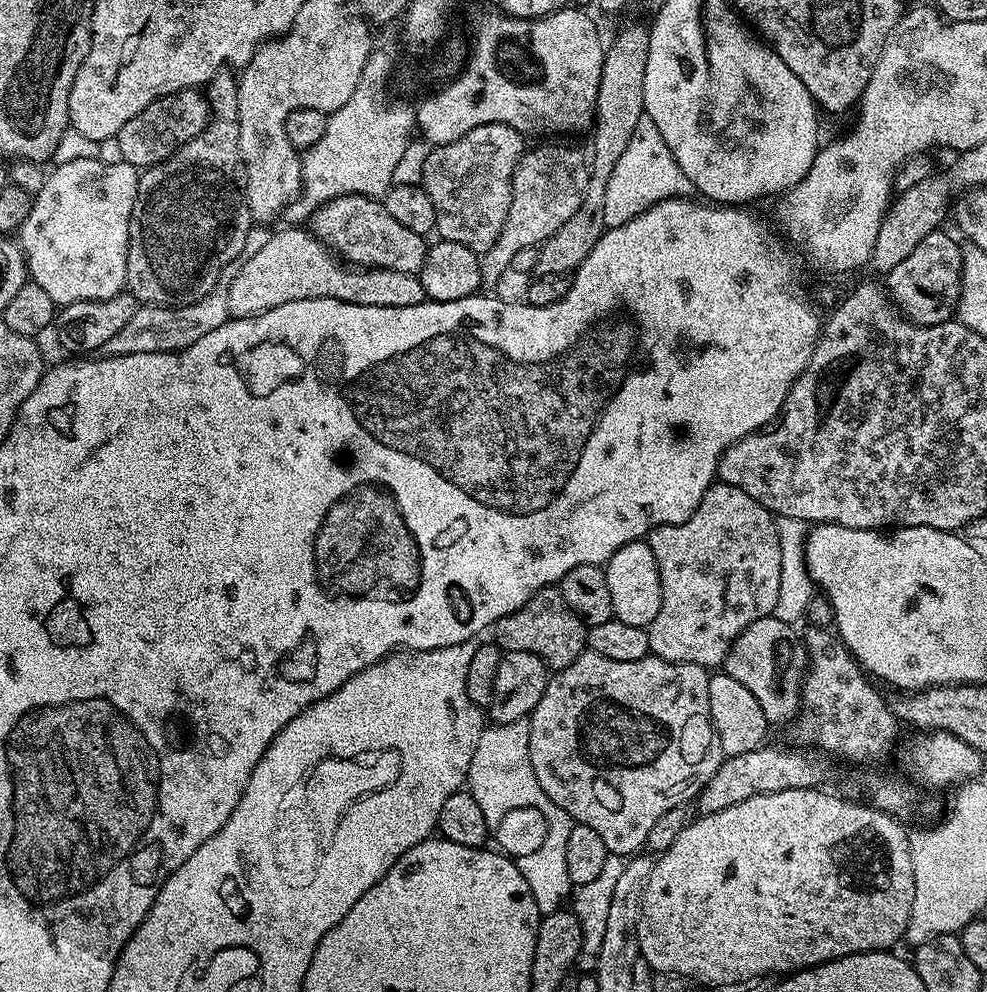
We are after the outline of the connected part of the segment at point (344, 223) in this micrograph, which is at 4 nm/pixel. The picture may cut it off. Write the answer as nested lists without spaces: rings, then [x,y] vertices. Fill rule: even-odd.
[[[346,194],[326,202],[313,213],[310,219],[310,231],[316,239],[325,244],[329,252],[339,257],[341,261],[357,268],[381,268],[419,273],[429,250],[425,237],[414,234],[414,230],[406,230],[406,226],[401,226],[379,199],[371,196]]]

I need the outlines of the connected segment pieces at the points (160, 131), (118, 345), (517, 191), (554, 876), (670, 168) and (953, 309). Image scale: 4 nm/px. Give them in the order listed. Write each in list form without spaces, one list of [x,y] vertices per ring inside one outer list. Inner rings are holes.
[[[187,88],[158,98],[150,102],[142,114],[134,114],[134,118],[130,118],[130,122],[126,122],[126,126],[122,126],[122,130],[114,137],[114,145],[120,151],[119,159],[123,163],[133,164],[137,170],[152,168],[168,160],[186,142],[202,134],[209,119],[207,95],[203,91]]]
[[[227,283],[217,284],[209,296],[182,308],[163,308],[157,304],[146,304],[137,307],[134,318],[106,342],[102,352],[105,356],[125,356],[126,354],[154,354],[155,352],[180,352],[186,346],[194,346],[198,338],[218,330],[230,319],[228,314]]]
[[[540,144],[537,148],[529,147],[520,158],[520,165],[514,170],[512,179],[512,201],[510,214],[506,214],[506,222],[502,226],[502,234],[498,234],[498,242],[490,246],[480,256],[480,286],[484,290],[492,290],[496,283],[511,269],[514,254],[518,250],[535,248],[544,243],[556,233],[562,222],[570,219],[570,214],[582,206],[582,194],[588,185],[588,166],[586,156],[579,152],[572,144]]]
[[[522,719],[509,724],[492,724],[485,727],[478,738],[478,746],[474,746],[474,758],[470,758],[467,791],[476,788],[476,795],[480,796],[478,806],[484,808],[484,780],[508,780],[512,784],[512,792],[516,792],[516,800],[512,804],[530,806],[542,810],[546,818],[546,841],[531,854],[524,854],[515,859],[526,884],[530,886],[534,902],[541,914],[559,911],[566,896],[571,895],[572,883],[566,867],[566,842],[570,839],[570,830],[574,821],[562,806],[550,802],[550,798],[538,786],[538,778],[534,778],[534,766],[530,766],[530,734],[528,720]]]
[[[645,114],[638,118],[634,134],[630,134],[626,150],[618,154],[618,162],[606,182],[606,202],[602,202],[605,229],[617,228],[630,222],[630,218],[642,214],[658,202],[688,198],[693,192],[690,178],[682,174],[682,166],[674,162],[674,154],[670,154],[670,146],[666,146],[662,134],[658,134],[658,126],[654,126],[652,119]]]
[[[944,230],[926,234],[926,238],[914,246],[903,262],[898,262],[894,270],[886,273],[888,295],[901,313],[914,324],[945,324],[957,315],[964,254],[961,245],[956,245],[957,237],[953,236],[947,236]]]

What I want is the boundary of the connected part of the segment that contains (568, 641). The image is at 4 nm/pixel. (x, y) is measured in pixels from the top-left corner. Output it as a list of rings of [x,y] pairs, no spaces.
[[[556,586],[538,589],[526,606],[514,610],[514,614],[498,618],[494,625],[495,632],[494,643],[501,653],[526,650],[530,654],[538,654],[538,658],[542,658],[542,662],[552,670],[570,666],[574,658],[586,651],[586,626],[578,614],[566,606],[566,598],[562,598]]]

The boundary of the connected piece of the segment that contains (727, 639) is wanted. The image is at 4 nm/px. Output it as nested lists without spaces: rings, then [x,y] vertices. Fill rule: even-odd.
[[[714,482],[706,490],[706,494],[702,494],[702,502],[698,502],[698,510],[694,510],[694,514],[690,514],[690,518],[686,518],[686,522],[657,526],[648,533],[646,543],[650,546],[650,550],[654,550],[654,558],[658,562],[658,574],[662,582],[662,607],[659,608],[654,622],[647,627],[652,647],[651,655],[662,658],[666,662],[693,664],[716,670],[723,665],[726,654],[732,643],[738,638],[738,634],[742,634],[742,630],[746,630],[746,626],[750,626],[750,622],[758,622],[758,618],[772,615],[774,606],[778,602],[778,581],[782,579],[782,546],[778,546],[776,522],[777,517],[767,512],[758,502],[754,502],[754,498],[750,498],[750,494],[738,490],[738,486]]]

